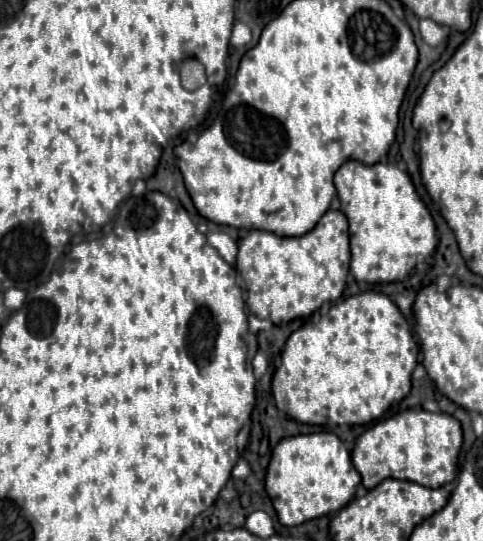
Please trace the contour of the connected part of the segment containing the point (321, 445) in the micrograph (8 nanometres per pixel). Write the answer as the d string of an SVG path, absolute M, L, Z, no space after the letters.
M333 433L297 435L279 441L267 469L267 495L273 501L281 525L301 525L305 521L335 513L355 499L361 475L351 463L343 441Z

